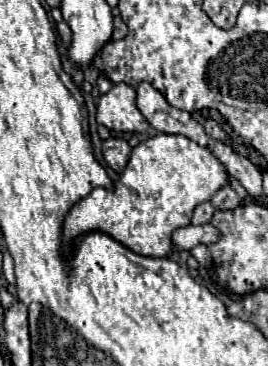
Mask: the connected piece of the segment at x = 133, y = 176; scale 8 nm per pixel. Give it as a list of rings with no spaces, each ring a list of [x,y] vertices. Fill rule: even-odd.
[[[157,133],[133,149],[133,155],[125,171],[119,175],[113,191],[93,189],[93,193],[89,193],[69,211],[69,215],[65,217],[65,225],[63,225],[63,239],[65,239],[63,251],[69,253],[69,243],[75,237],[89,233],[89,231],[103,231],[139,255],[167,257],[173,247],[173,239],[171,239],[173,231],[179,227],[187,227],[191,223],[193,209],[199,203],[209,201],[227,183],[229,183],[227,169],[223,167],[223,163],[219,163],[219,159],[215,159],[209,147],[201,147],[183,135]]]

